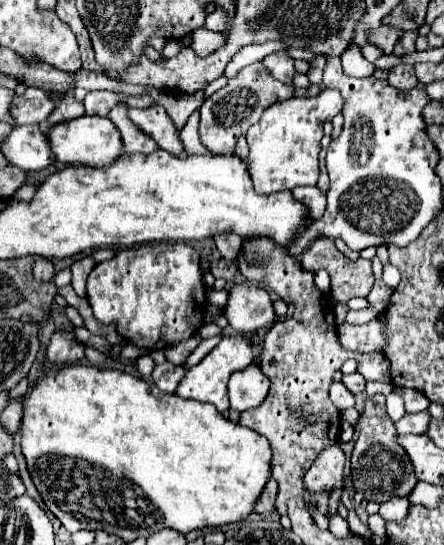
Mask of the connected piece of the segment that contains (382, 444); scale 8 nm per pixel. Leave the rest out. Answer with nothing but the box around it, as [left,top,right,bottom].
[351,395,419,503]

